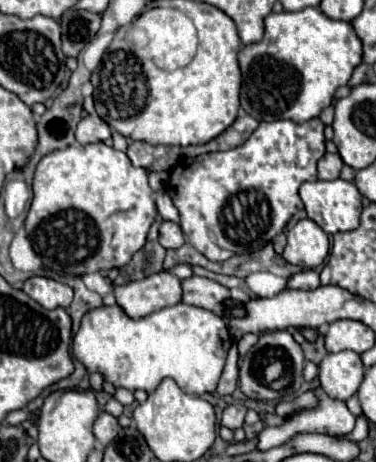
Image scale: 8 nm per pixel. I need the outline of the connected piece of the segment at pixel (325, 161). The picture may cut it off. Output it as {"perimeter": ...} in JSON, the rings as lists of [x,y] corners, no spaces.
{"perimeter":[[[324,154],[318,160],[318,178],[320,180],[336,180],[340,176],[340,168],[344,166],[338,154]]]}

